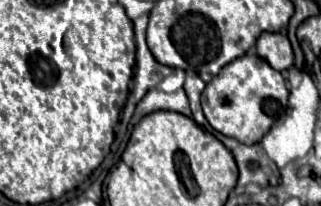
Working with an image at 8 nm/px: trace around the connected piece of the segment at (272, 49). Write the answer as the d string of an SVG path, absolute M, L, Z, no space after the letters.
M264 32L256 42L256 52L276 70L288 70L294 64L294 52L288 36L278 32Z

